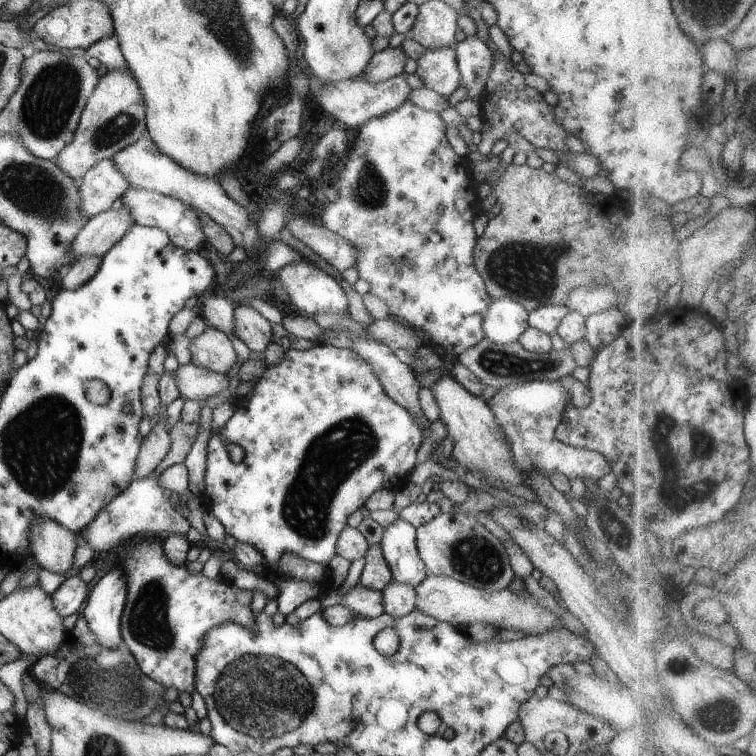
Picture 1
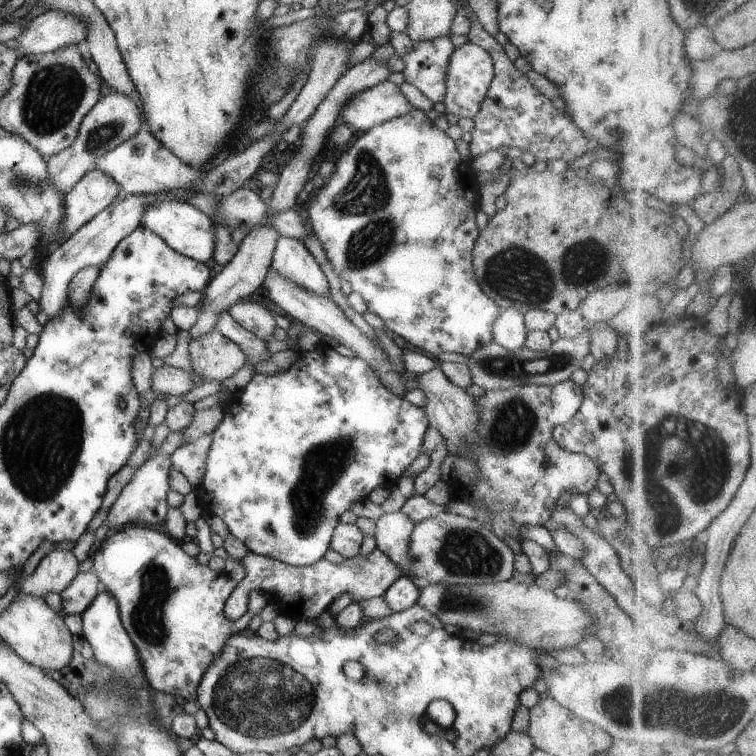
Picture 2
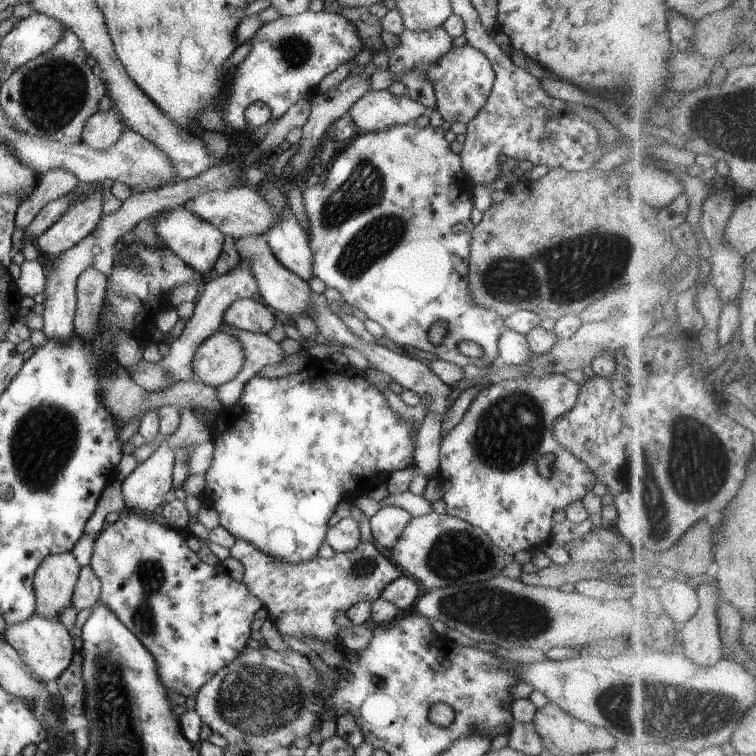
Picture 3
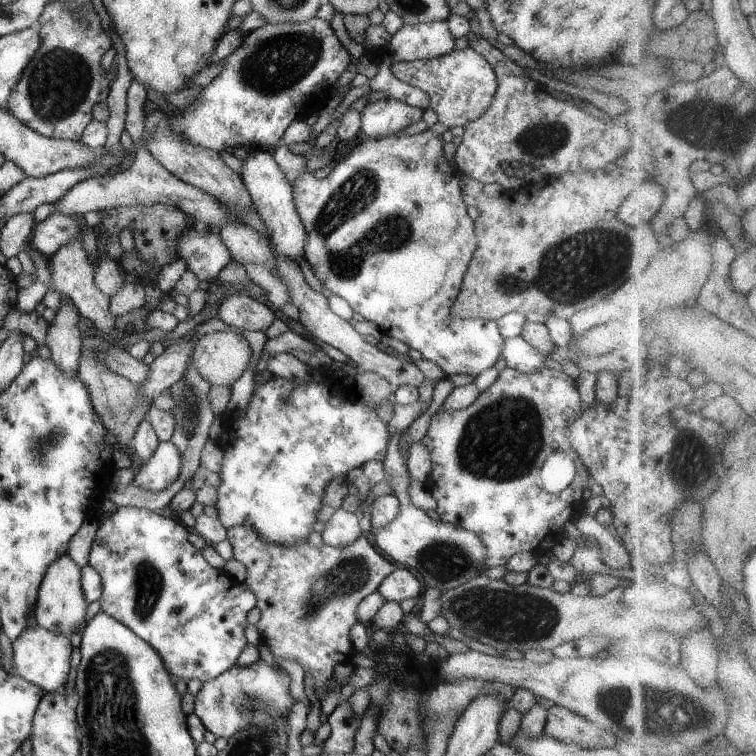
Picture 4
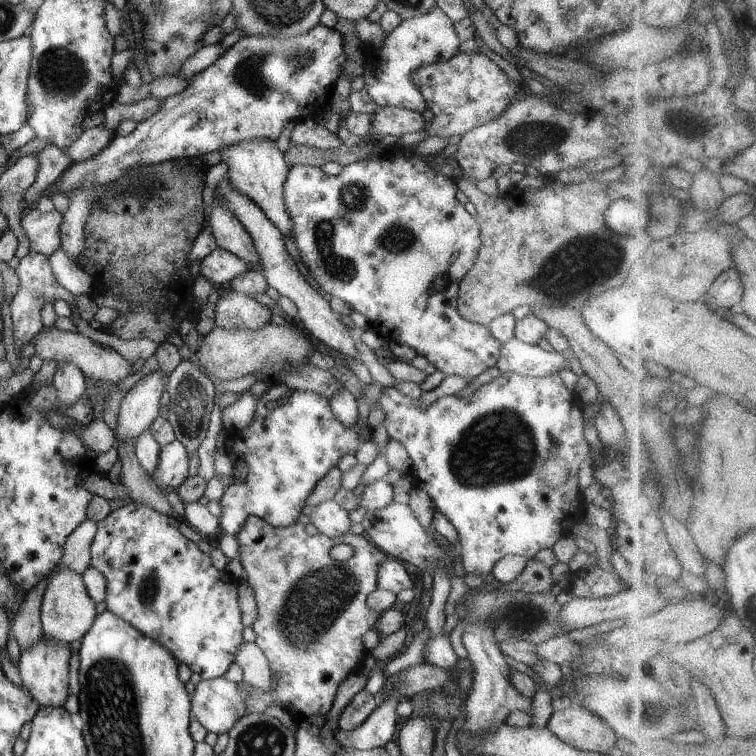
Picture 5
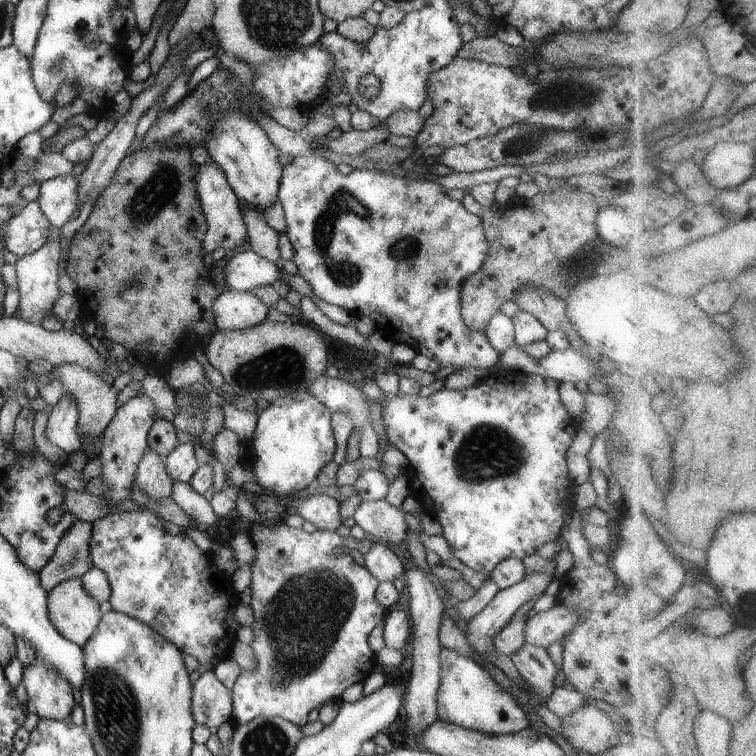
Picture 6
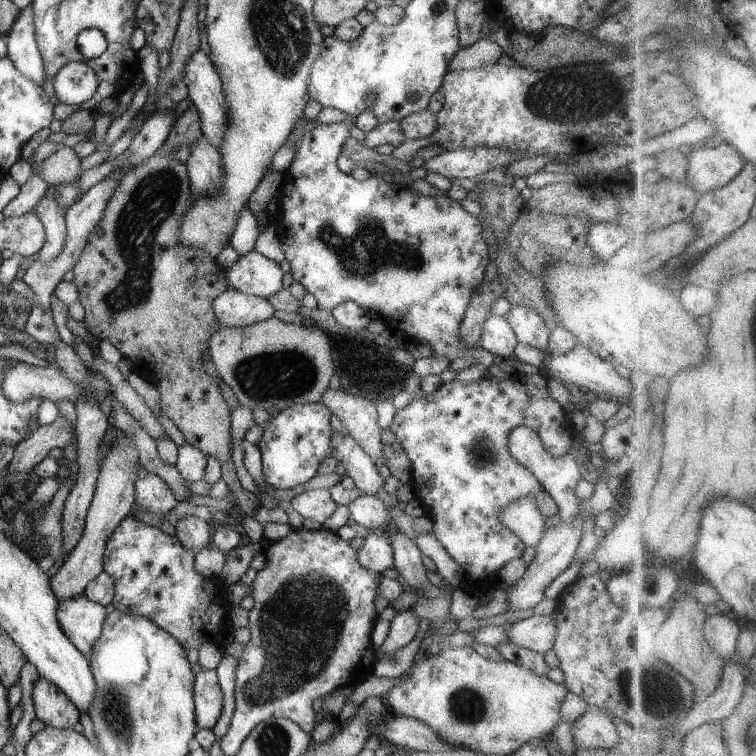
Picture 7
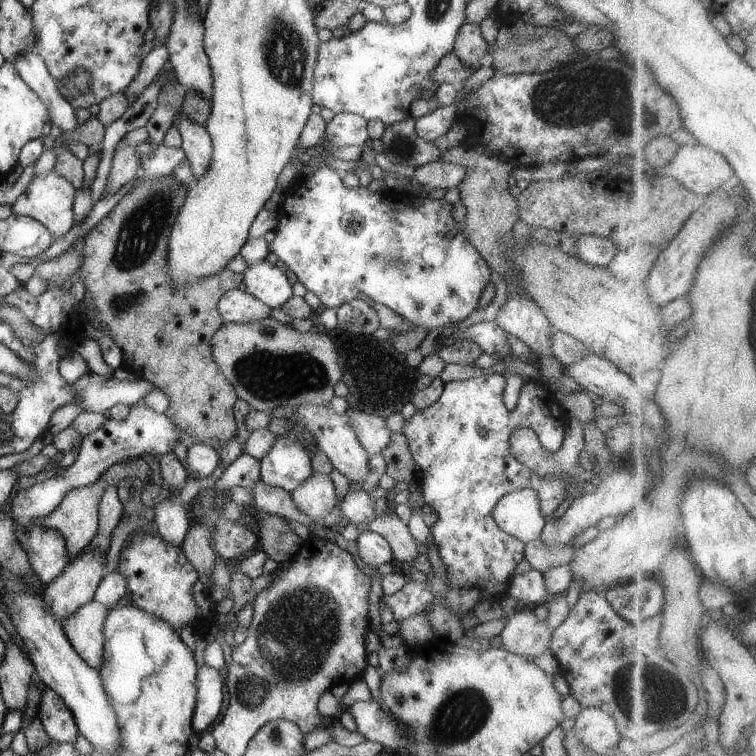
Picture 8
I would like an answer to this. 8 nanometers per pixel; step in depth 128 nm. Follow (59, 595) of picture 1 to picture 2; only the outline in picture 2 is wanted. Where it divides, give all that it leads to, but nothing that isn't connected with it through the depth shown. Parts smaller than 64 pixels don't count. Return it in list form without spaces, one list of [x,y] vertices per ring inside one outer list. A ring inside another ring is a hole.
[[[93,570],[87,573],[79,572],[68,588],[59,594],[63,611],[66,615],[81,615],[101,589],[100,579]]]

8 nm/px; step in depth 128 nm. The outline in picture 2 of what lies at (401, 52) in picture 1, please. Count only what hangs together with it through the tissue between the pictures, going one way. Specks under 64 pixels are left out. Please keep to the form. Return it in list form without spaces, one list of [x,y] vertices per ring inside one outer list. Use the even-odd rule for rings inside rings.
[[[368,57],[361,63],[355,64],[350,67],[344,76],[335,82],[332,90],[328,92],[326,98],[319,102],[316,112],[308,119],[308,123],[301,130],[301,143],[300,150],[296,150],[296,154],[292,160],[290,160],[287,166],[280,173],[280,179],[271,197],[267,200],[269,210],[275,215],[276,213],[287,211],[290,209],[296,209],[301,203],[298,199],[299,192],[304,189],[304,185],[309,180],[308,174],[310,174],[310,168],[314,157],[324,149],[326,145],[326,137],[329,136],[331,128],[339,118],[339,112],[342,107],[346,104],[347,100],[350,100],[357,92],[372,88],[374,85],[380,84],[381,82],[388,81],[388,76],[392,72],[388,67],[387,62],[382,62],[374,57]],[[256,225],[250,229],[247,236],[238,246],[236,254],[228,264],[224,265],[222,271],[210,279],[208,286],[204,289],[204,298],[199,303],[199,317],[196,324],[189,330],[192,339],[215,330],[220,313],[226,312],[233,304],[251,296],[260,286],[263,286],[268,268],[273,261],[273,254],[280,233],[270,225]]]

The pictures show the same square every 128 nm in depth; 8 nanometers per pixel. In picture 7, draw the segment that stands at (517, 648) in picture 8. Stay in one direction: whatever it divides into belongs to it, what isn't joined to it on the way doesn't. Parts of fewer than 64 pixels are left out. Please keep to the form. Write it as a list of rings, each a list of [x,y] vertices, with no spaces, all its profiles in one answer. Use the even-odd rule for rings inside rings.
[[[532,615],[505,626],[508,641],[546,655],[553,648],[557,635],[554,615]]]

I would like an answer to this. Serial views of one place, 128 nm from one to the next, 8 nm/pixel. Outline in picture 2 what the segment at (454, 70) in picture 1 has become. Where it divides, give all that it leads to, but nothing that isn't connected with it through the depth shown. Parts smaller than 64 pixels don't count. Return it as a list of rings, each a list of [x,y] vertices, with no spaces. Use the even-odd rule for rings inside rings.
[[[449,36],[415,42],[414,48],[402,57],[406,64],[402,71],[406,82],[416,86],[432,102],[443,102],[449,58],[454,49]]]

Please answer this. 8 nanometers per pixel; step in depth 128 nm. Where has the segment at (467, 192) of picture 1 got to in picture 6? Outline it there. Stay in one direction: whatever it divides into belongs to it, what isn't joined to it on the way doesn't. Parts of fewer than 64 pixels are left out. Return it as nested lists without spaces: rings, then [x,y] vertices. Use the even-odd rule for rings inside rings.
[[[316,152],[306,157],[295,158],[283,166],[277,197],[287,222],[288,233],[286,235],[294,250],[292,260],[298,267],[298,274],[310,284],[312,292],[318,298],[322,298],[324,302],[341,306],[355,317],[368,316],[374,320],[378,330],[385,336],[410,345],[417,354],[437,360],[440,367],[452,366],[454,371],[467,368],[486,371],[499,362],[500,353],[490,344],[485,331],[473,331],[461,317],[460,291],[463,280],[482,266],[489,247],[483,231],[483,222],[480,216],[468,212],[461,202],[452,200],[441,184],[424,179],[424,177],[386,172],[382,168],[353,168],[352,172],[346,172],[346,175],[343,175],[338,172],[332,161]]]

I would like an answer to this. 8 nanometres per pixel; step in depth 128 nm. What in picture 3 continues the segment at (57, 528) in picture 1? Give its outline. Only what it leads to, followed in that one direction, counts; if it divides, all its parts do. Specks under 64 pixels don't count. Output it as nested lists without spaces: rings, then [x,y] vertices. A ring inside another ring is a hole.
[[[72,551],[44,558],[35,572],[35,612],[59,620],[59,612],[71,606],[80,569]]]

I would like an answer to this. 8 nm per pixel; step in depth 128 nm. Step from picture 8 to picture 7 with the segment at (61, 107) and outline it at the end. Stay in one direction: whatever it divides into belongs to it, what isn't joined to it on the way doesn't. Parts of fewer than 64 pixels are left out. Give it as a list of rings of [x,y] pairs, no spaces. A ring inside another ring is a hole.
[[[28,6],[11,24],[7,34],[7,55],[24,76],[46,88],[50,81],[46,78],[45,64],[35,38],[35,18],[32,8]]]

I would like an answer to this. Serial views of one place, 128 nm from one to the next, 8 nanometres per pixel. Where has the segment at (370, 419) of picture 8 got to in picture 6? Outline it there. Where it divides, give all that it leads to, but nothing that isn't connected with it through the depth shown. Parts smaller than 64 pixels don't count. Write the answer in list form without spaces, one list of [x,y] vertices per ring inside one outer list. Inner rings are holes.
[[[321,374],[308,385],[307,391],[325,404],[332,413],[346,412],[352,417],[355,424],[354,431],[359,436],[359,456],[374,459],[378,454],[380,436],[370,424],[368,402],[360,386],[337,376],[329,377]]]

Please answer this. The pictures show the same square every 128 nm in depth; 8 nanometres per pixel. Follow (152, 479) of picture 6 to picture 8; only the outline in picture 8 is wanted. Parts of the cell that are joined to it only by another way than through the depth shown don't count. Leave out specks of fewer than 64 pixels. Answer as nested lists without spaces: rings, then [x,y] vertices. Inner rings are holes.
[[[165,497],[152,506],[155,528],[159,535],[170,544],[180,547],[191,525],[188,512],[178,497]]]

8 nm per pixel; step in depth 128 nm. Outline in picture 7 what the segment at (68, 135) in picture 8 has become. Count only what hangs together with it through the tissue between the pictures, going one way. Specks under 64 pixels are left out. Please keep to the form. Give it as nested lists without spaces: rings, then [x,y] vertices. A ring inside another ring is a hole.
[[[61,144],[56,153],[39,163],[38,174],[48,185],[69,183],[82,174],[81,160],[74,149]]]

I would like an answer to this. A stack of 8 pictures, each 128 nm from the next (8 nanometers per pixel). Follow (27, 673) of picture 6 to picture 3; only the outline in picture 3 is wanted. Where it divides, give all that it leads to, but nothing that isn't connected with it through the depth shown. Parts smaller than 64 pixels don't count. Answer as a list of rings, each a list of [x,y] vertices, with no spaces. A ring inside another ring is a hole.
[[[34,613],[29,619],[4,628],[5,641],[22,655],[31,671],[45,683],[56,680],[72,662],[75,650],[71,632],[58,619]]]

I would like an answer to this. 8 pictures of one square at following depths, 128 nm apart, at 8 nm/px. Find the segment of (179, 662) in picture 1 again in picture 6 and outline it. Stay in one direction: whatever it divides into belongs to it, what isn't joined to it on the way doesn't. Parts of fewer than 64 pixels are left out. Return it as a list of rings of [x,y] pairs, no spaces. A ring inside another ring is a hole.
[[[128,509],[91,522],[91,566],[106,573],[113,611],[139,620],[174,644],[183,656],[190,655],[200,665],[210,663],[213,668],[217,662],[231,658],[236,631],[241,627],[234,619],[234,611],[241,602],[240,594],[234,589],[231,578],[217,569],[212,556],[202,551],[189,534],[181,530],[173,536],[166,531],[163,521],[152,509]]]

